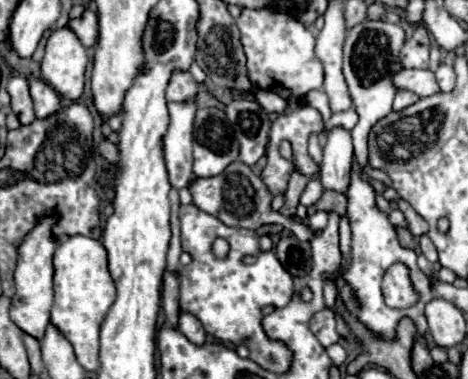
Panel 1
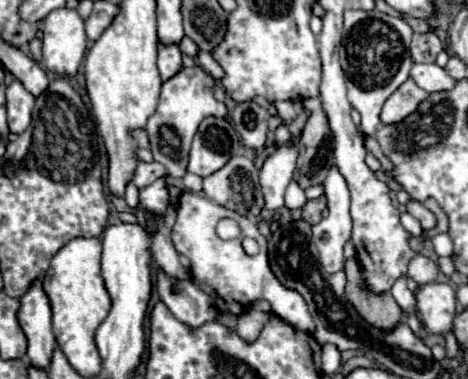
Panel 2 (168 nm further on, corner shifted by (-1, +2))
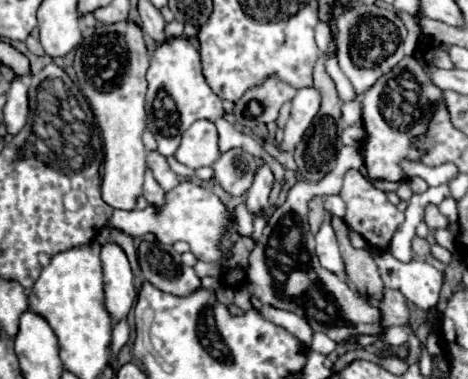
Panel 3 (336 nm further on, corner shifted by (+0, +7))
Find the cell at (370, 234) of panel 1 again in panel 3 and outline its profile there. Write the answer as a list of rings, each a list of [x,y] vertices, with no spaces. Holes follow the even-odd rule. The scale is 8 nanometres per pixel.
[[[348,170],[348,174],[344,176],[344,186],[342,186],[342,192],[340,192],[340,198],[346,202],[346,216],[344,216],[344,222],[360,232],[368,246],[374,246],[374,248],[386,248],[390,244],[390,238],[394,234],[394,230],[404,222],[404,214],[388,202],[386,194],[378,188],[372,186],[372,182],[362,176],[358,170]]]

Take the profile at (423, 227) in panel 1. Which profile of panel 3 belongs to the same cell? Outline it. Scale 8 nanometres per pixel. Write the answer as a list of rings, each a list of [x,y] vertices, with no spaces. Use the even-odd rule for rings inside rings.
[[[428,204],[426,206],[426,218],[424,218],[424,222],[428,224],[428,228],[432,228],[432,230],[436,230],[436,228],[448,228],[448,218],[434,206],[434,204]]]

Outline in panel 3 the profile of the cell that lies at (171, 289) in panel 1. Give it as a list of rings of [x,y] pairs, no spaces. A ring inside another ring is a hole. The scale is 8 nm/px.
[[[148,168],[146,170],[146,180],[144,180],[144,198],[150,202],[150,204],[154,204],[154,206],[162,206],[164,204],[164,190],[162,190],[162,186],[154,180],[154,176],[152,176],[152,170]]]

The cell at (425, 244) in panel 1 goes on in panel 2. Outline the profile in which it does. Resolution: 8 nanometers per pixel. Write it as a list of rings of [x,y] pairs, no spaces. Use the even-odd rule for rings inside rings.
[[[429,198],[423,203],[428,209],[436,215],[437,217],[437,225],[435,225],[435,229],[431,229],[425,232],[425,237],[434,237],[437,233],[445,233],[448,232],[449,229],[449,221],[447,215],[444,211],[439,207],[438,203],[433,199]]]

